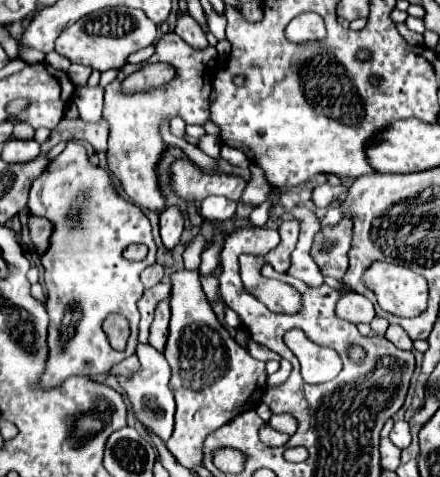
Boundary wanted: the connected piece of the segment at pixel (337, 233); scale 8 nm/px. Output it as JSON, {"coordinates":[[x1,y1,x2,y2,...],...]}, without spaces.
{"coordinates":[[348,215,336,227,324,227,316,235,312,245,312,257,318,263,322,275,342,279,348,269,348,247,350,247,350,225]]}

